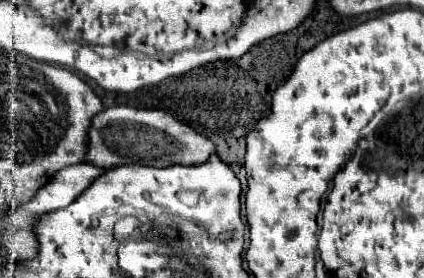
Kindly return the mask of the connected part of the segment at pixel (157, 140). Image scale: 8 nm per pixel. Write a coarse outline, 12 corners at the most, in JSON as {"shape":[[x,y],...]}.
{"shape":[[161,109],[91,119],[95,167],[201,165],[215,145]]}

